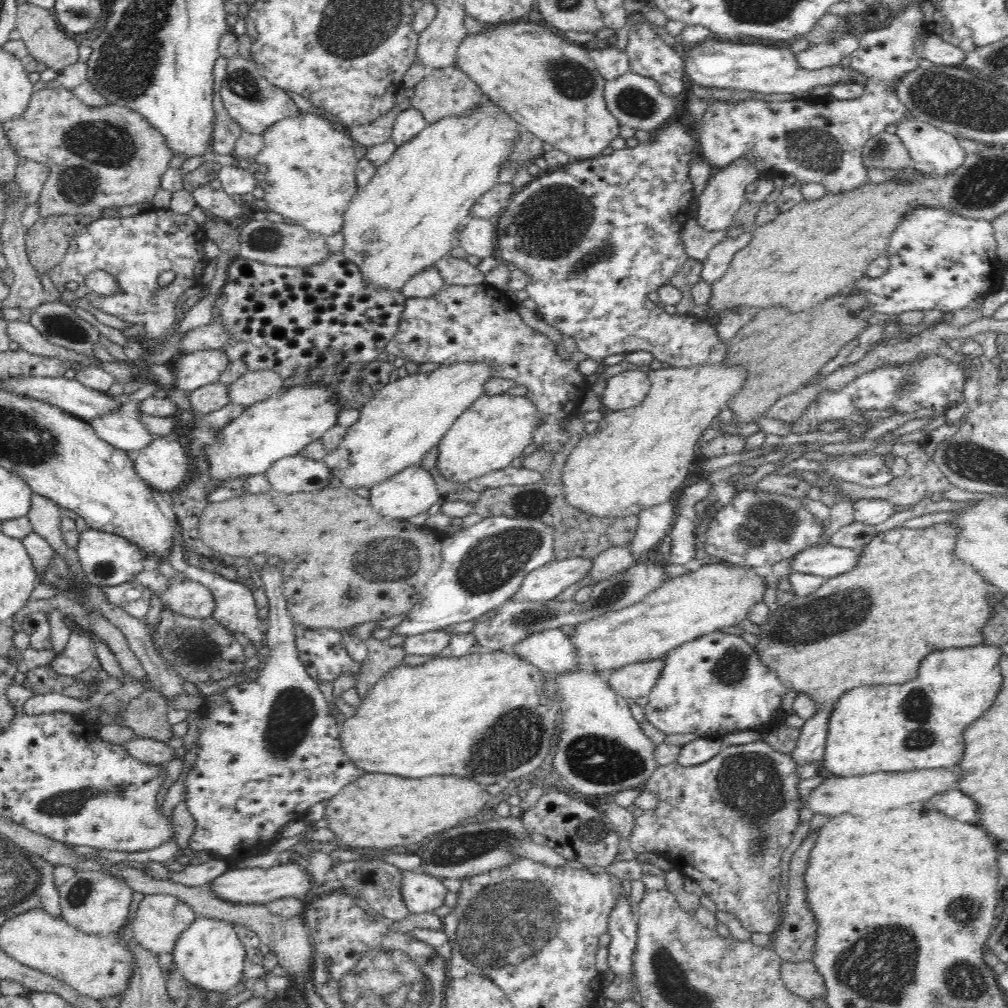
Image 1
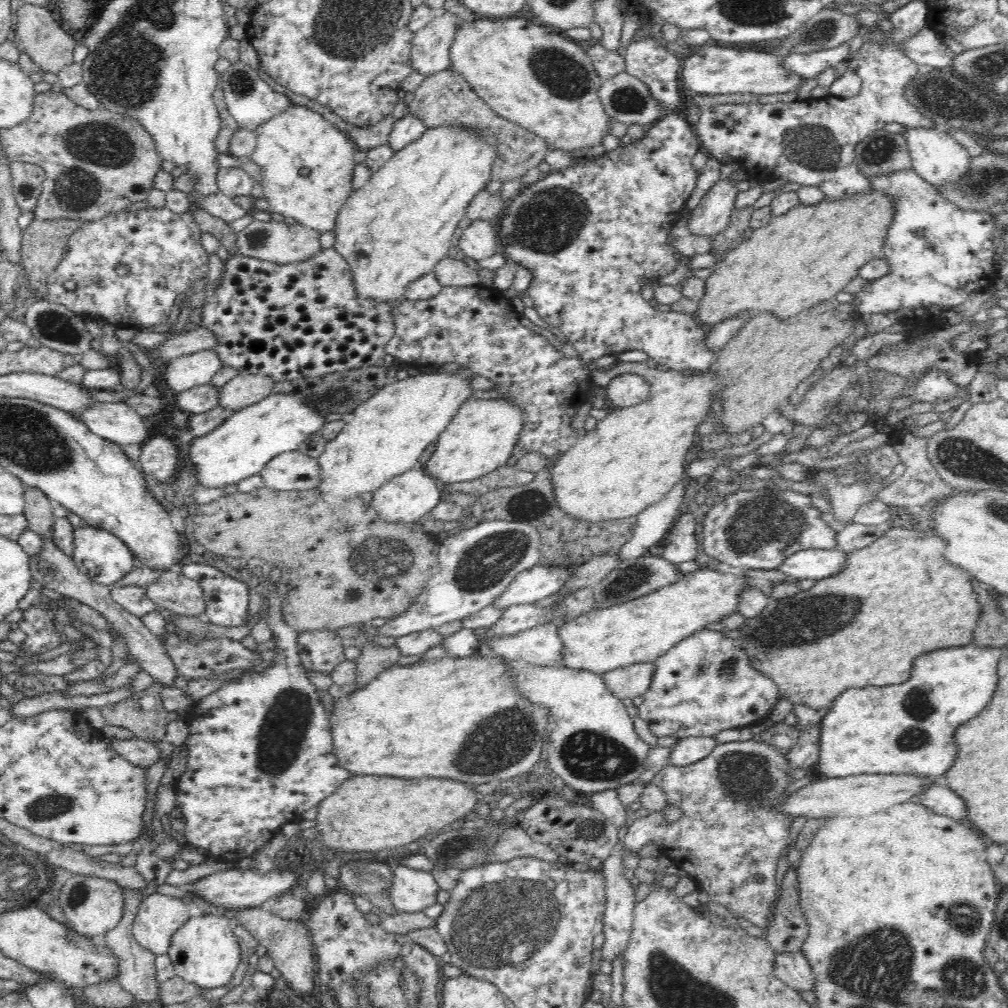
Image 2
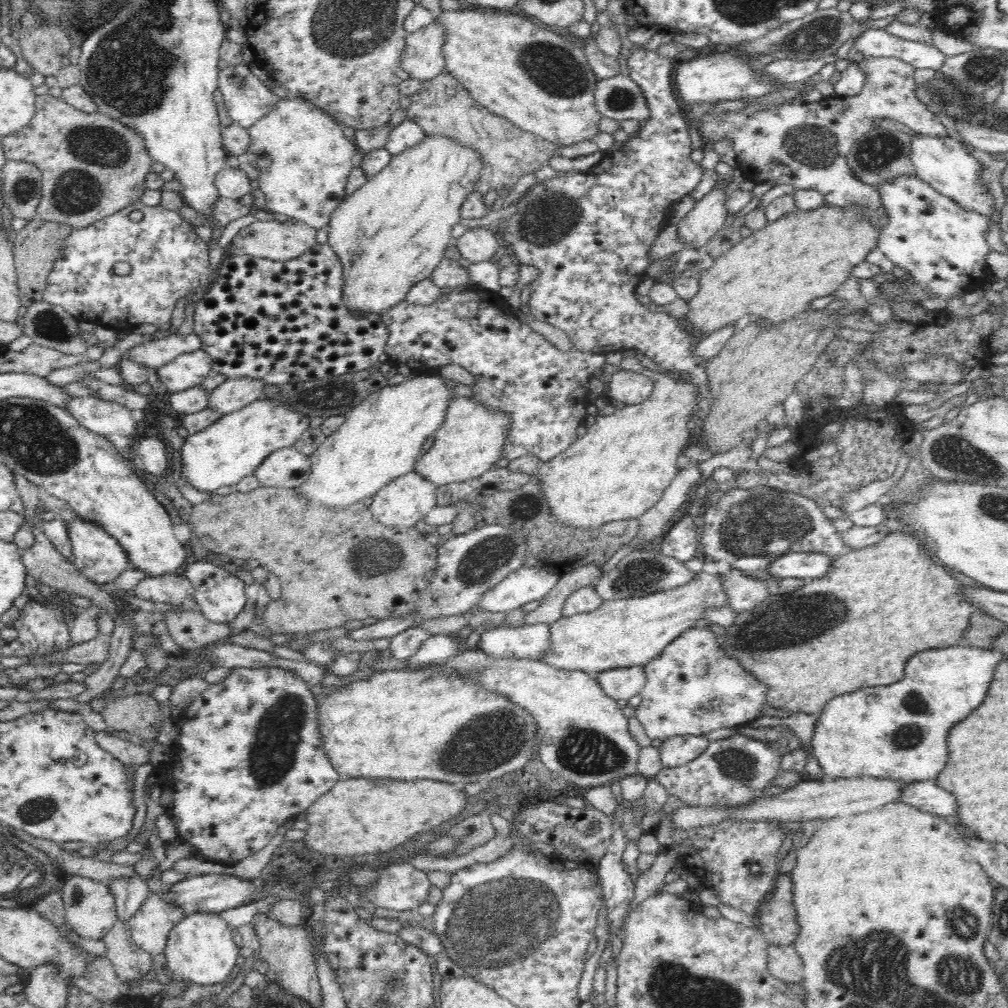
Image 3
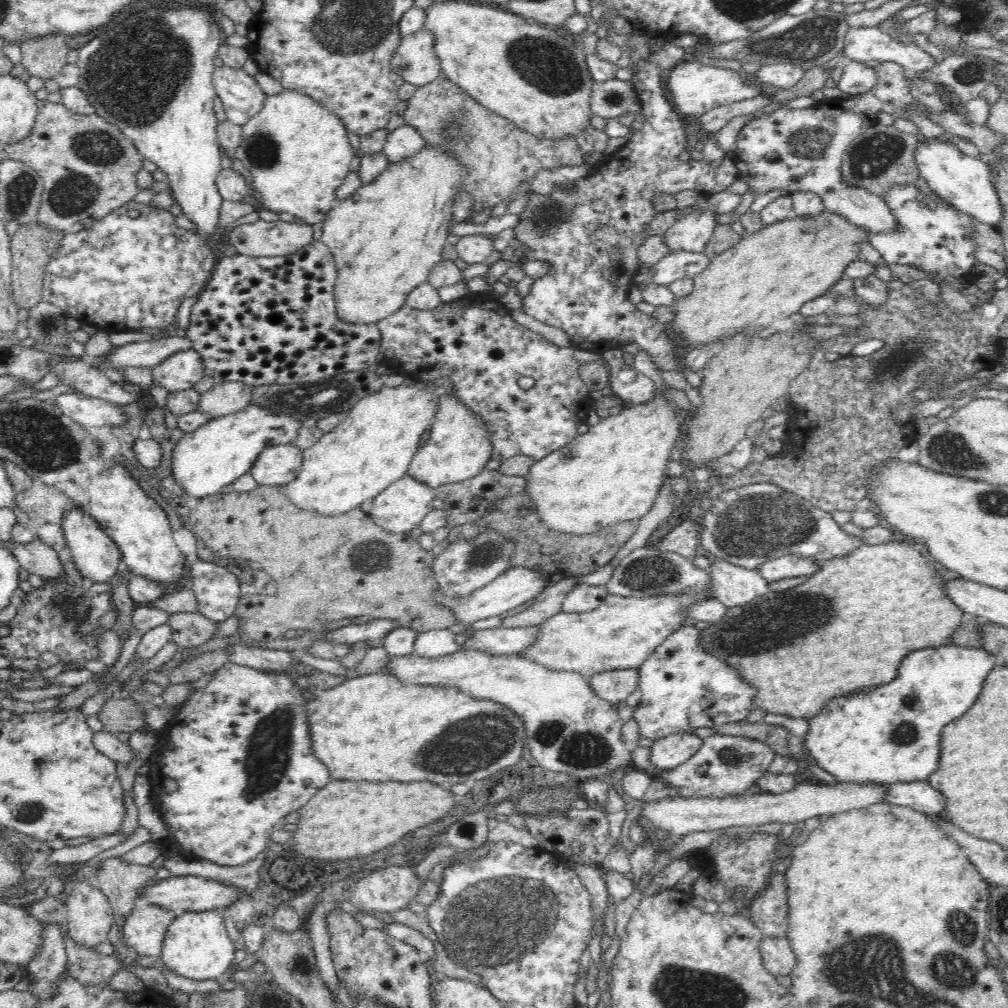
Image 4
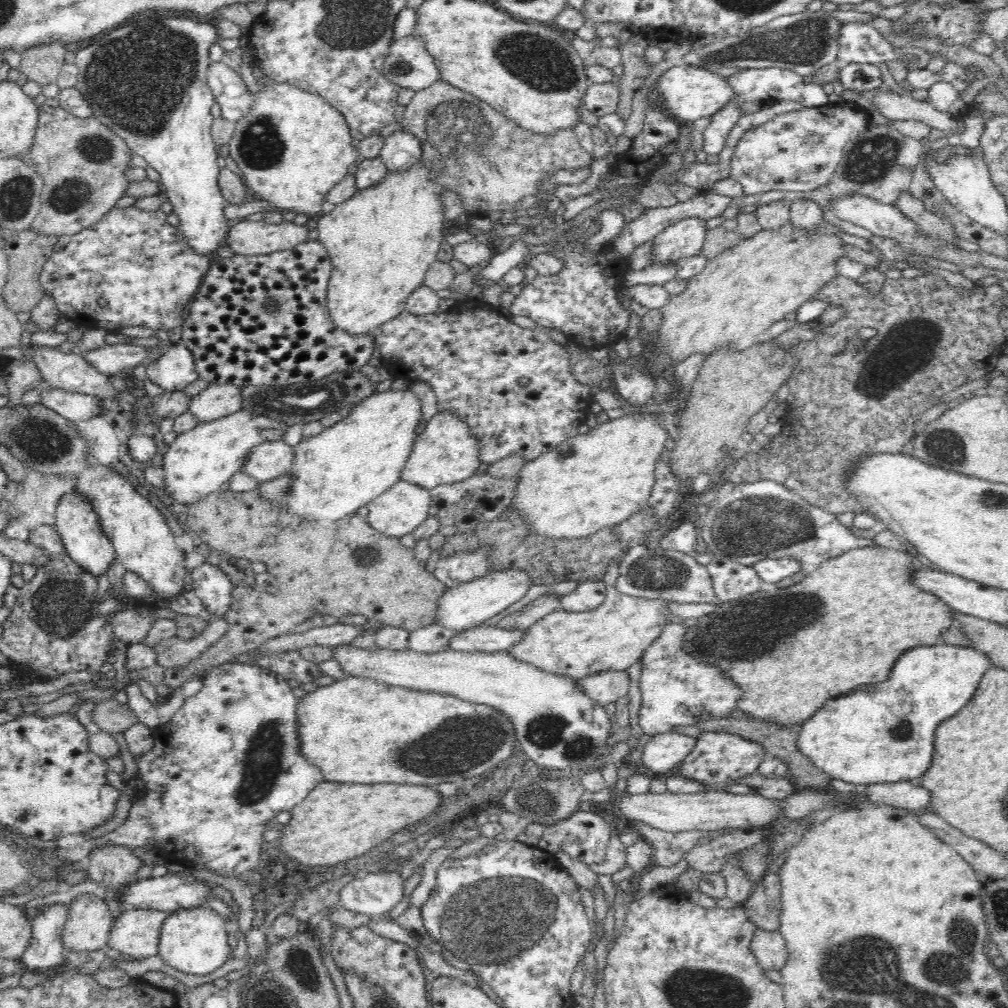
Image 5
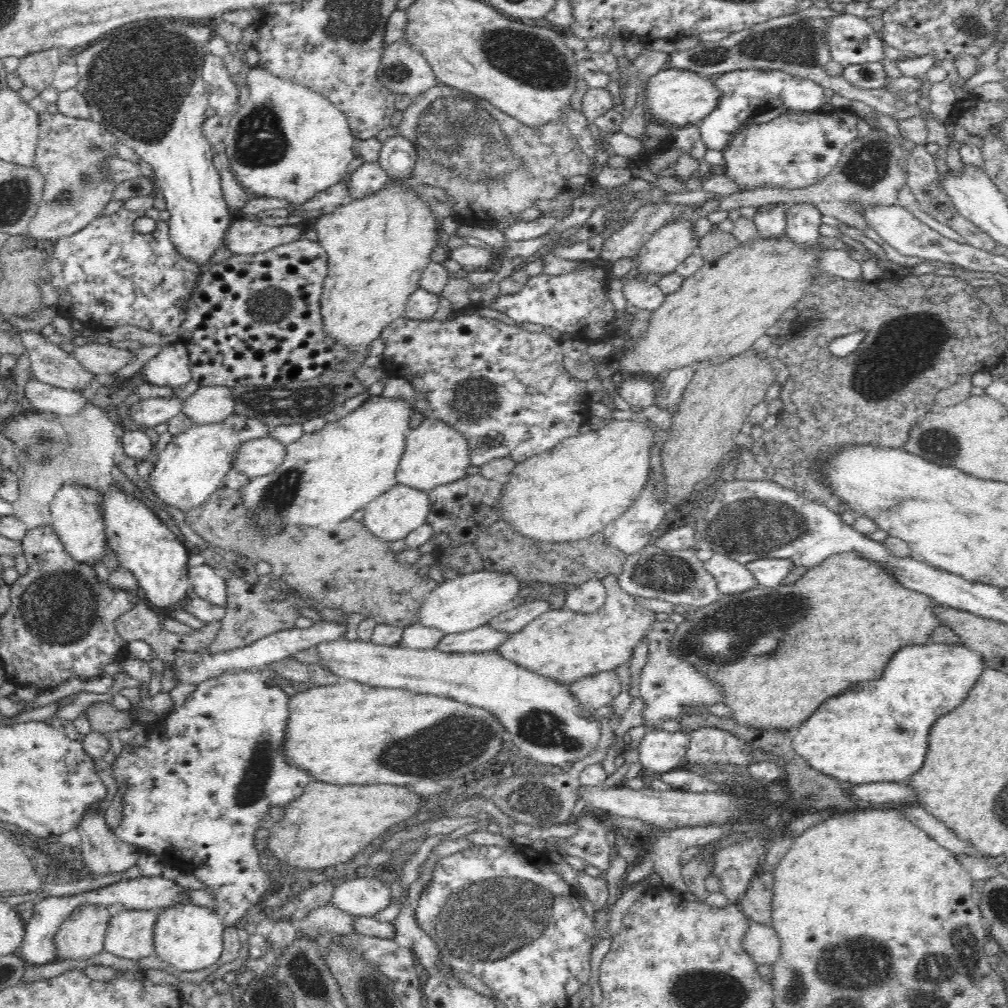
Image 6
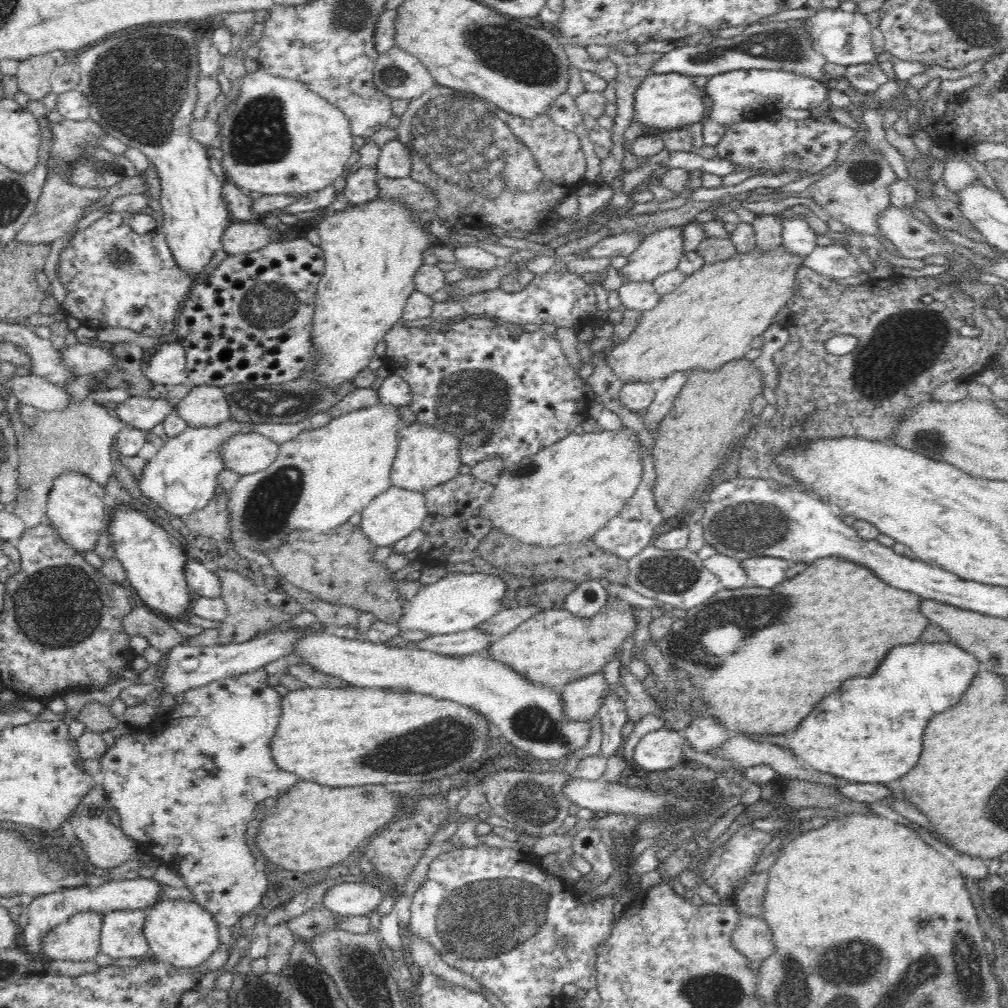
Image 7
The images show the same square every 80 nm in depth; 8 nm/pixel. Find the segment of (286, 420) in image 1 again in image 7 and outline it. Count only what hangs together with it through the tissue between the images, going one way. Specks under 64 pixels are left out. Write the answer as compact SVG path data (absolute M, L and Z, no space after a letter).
M228 418L218 426L189 426L182 434L167 437L164 446L147 461L137 477L140 492L172 516L189 516L195 511L203 510L215 498L218 473L226 469L219 455L221 442L236 433L252 433L253 426L252 422L238 422Z

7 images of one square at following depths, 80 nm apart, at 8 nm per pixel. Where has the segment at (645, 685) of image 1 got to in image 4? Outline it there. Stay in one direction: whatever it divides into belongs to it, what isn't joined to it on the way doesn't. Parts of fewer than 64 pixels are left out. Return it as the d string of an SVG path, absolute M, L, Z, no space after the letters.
M708 583L706 590L700 594L684 592L684 594L664 594L660 596L646 596L644 598L619 597L612 593L604 599L598 608L590 612L558 612L548 620L539 624L540 636L536 644L526 650L522 657L532 660L550 670L577 672L586 676L589 685L596 696L612 702L620 702L632 694L639 686L639 666L686 620L687 608L704 599L715 598L713 584Z

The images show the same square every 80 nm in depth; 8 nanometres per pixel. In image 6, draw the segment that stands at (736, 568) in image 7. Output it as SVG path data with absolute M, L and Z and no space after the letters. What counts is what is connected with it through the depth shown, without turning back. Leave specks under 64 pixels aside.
M714 553L710 560L705 562L704 567L715 577L720 594L736 594L758 585L748 569L724 555Z

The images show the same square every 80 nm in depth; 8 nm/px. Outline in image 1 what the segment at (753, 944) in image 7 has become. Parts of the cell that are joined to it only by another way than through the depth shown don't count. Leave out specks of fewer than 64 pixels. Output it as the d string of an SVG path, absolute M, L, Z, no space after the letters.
M783 961L781 974L782 981L793 994L809 1003L815 998L826 1000L824 977L812 961Z

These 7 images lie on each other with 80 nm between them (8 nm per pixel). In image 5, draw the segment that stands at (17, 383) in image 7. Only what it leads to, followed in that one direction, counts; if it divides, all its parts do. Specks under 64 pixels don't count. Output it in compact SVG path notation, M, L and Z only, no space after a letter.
M56 387L42 391L39 403L72 422L89 419L92 415L100 415L100 410L103 410L98 397L94 395L70 392Z

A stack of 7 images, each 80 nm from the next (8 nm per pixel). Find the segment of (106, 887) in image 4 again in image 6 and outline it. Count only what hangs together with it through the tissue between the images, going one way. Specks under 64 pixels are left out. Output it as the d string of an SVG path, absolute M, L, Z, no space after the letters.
M92 805L86 809L83 819L78 827L75 828L82 839L80 846L80 858L85 863L89 872L96 877L107 874L118 874L125 876L126 870L136 864L138 857L143 853L140 848L121 841L114 834L114 830L106 824L104 814L106 810L100 805Z

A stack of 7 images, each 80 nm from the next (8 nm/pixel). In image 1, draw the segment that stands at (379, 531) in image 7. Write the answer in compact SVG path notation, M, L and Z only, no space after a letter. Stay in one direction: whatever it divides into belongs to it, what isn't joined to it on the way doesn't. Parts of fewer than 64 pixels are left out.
M420 464L404 468L402 472L392 474L390 478L382 480L380 484L374 484L369 491L369 501L374 511L390 520L417 521L434 504L442 500L433 476L424 468L420 467Z

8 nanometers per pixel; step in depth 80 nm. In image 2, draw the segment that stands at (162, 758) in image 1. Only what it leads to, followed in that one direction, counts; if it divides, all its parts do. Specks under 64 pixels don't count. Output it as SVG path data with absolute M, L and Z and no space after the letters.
M134 737L130 740L119 741L103 738L122 758L142 768L152 766L160 760L160 749L156 742Z

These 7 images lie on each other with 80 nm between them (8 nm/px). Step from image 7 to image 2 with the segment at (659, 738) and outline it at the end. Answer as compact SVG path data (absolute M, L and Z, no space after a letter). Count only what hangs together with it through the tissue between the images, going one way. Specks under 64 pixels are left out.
M684 737L671 747L669 764L686 766L708 756L717 745L713 737Z

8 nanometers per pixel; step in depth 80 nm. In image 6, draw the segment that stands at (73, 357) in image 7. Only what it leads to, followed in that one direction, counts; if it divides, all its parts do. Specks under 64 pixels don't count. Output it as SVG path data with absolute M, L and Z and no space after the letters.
M88 342L75 346L71 354L88 372L114 374L134 358L138 351L120 349L106 344Z

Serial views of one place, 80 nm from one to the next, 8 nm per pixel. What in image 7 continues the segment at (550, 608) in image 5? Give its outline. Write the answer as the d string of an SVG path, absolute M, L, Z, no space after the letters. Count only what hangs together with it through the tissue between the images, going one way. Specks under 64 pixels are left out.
M509 606L491 616L488 620L476 625L475 628L495 637L510 634L514 629L543 609L539 606Z

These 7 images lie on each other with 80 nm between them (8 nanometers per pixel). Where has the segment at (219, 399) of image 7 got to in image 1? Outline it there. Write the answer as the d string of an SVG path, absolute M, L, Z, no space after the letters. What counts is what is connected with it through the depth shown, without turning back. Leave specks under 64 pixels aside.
M272 370L246 371L229 384L230 402L247 407L266 400L283 388L283 382L284 378Z

